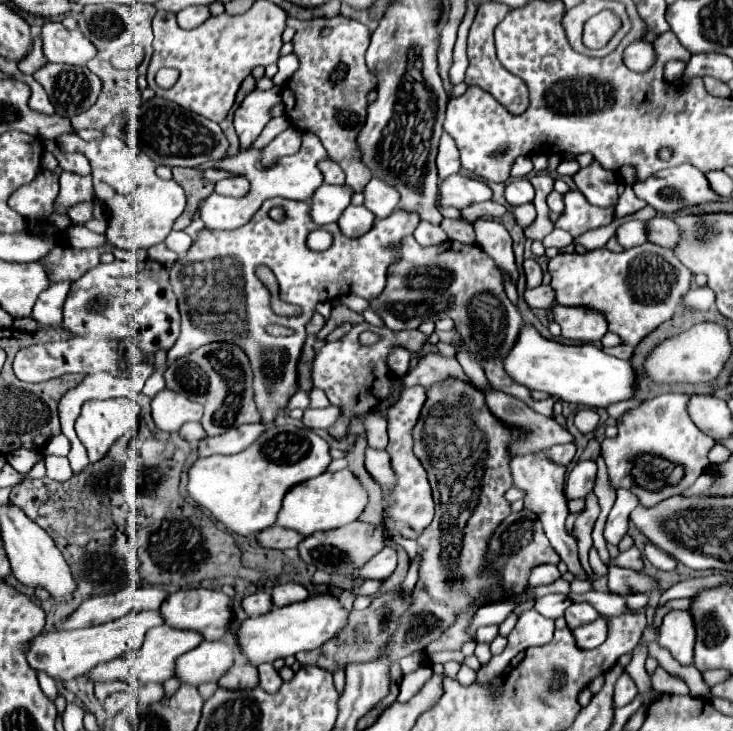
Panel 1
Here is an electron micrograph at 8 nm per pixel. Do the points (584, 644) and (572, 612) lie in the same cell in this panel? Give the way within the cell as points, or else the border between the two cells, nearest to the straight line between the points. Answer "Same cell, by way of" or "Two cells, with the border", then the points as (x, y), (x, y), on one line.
Two cells, with the border (571, 629), (590, 624), (591, 622), (598, 620), (601, 616)

